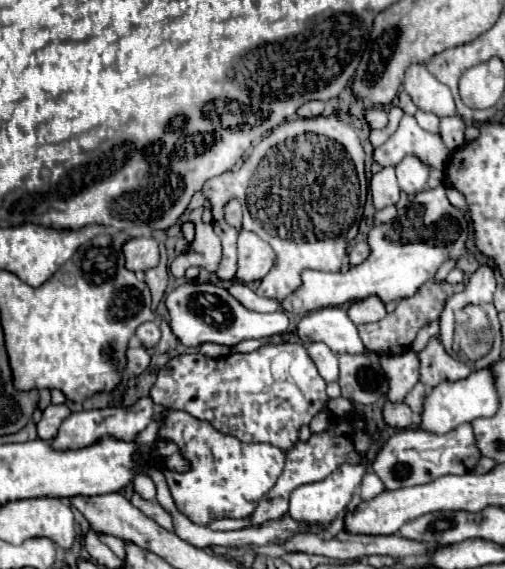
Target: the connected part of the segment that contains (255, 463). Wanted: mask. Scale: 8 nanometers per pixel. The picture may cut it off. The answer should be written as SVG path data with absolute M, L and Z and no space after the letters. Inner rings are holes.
M159 409L153 419L161 421L157 439L173 441L189 461L189 469L185 473L171 469L163 471L177 509L197 525L209 525L211 521L225 517L249 517L259 499L275 485L283 471L285 455L269 443L241 443L231 435L219 433L209 423L175 409Z

